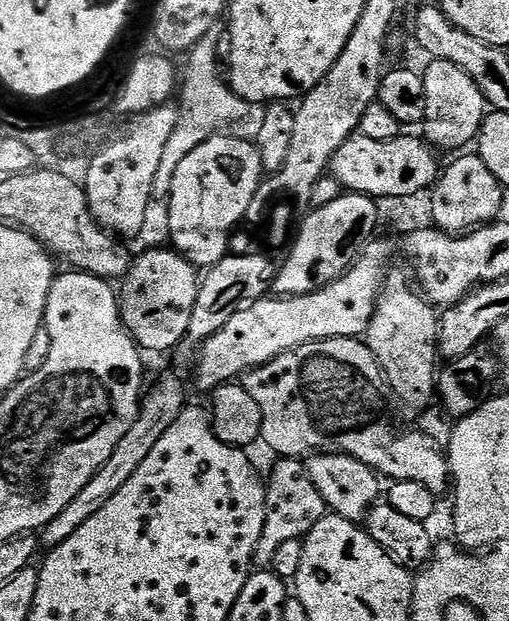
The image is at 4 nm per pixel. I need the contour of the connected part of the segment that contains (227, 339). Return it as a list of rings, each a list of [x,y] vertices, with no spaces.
[[[370,245],[361,257],[346,270],[342,278],[336,278],[331,284],[327,284],[315,292],[290,298],[264,296],[255,302],[248,303],[244,308],[240,308],[231,317],[231,320],[228,320],[227,324],[219,329],[219,332],[215,332],[199,347],[199,353],[195,358],[195,365],[197,364],[197,370],[195,366],[195,382],[197,378],[198,384],[206,392],[212,392],[218,386],[224,386],[240,379],[250,370],[259,368],[291,348],[299,348],[308,342],[318,342],[320,338],[361,338],[371,324],[377,300],[381,296],[383,283],[387,277],[385,257],[388,254],[387,247]]]

